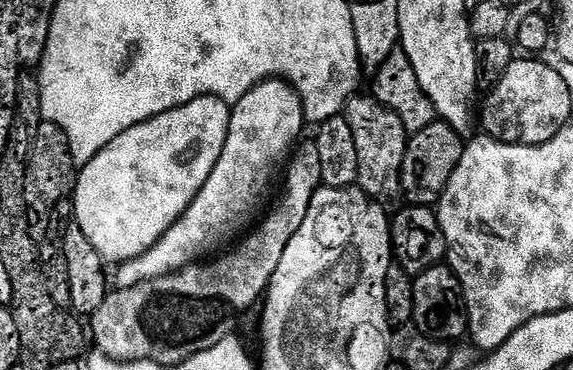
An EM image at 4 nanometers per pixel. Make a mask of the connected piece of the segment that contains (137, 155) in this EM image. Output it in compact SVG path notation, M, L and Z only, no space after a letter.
M191 102L176 108L166 106L166 110L158 110L158 114L146 114L146 118L130 122L130 126L122 126L122 130L118 130L114 138L106 138L106 142L94 150L92 160L81 167L73 198L79 203L80 218L100 250L100 258L107 264L136 256L140 246L157 247L167 230L185 214L194 199L211 185L210 177L226 146L228 150L231 115L214 114L198 126L196 121L191 120L196 114L194 109Z

